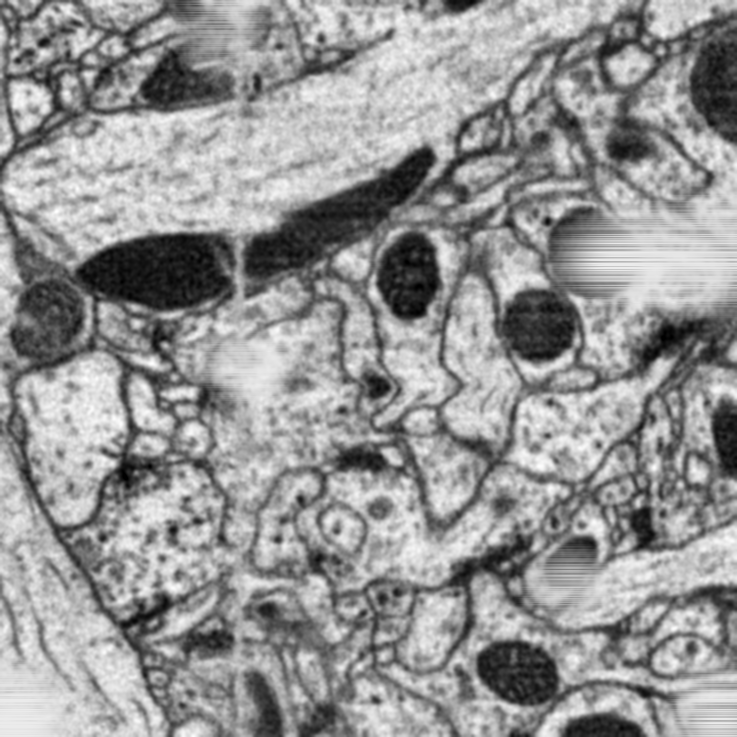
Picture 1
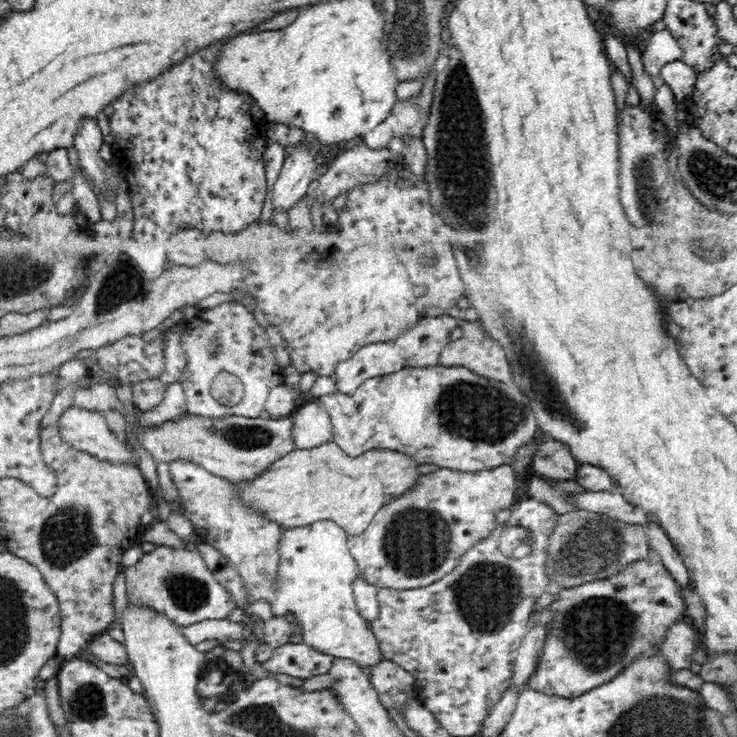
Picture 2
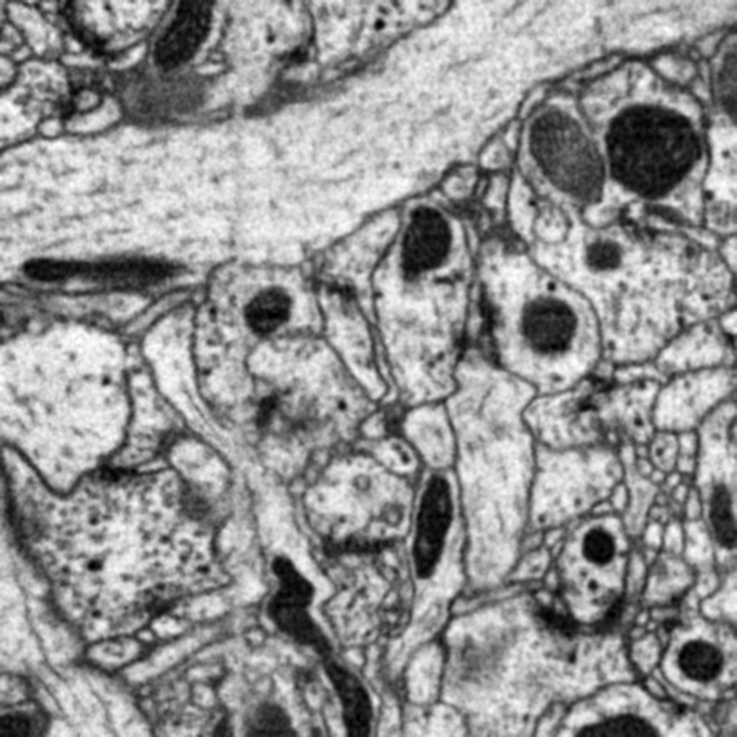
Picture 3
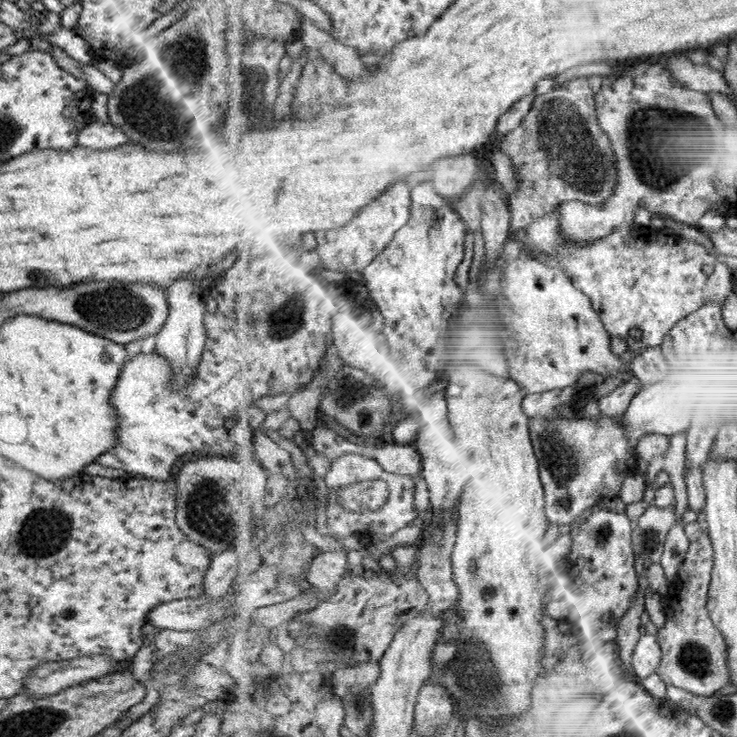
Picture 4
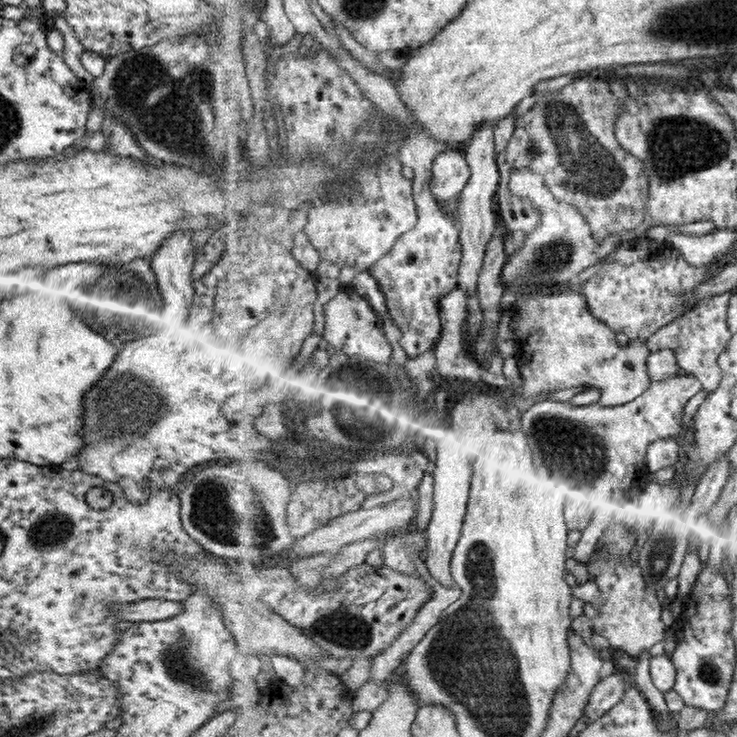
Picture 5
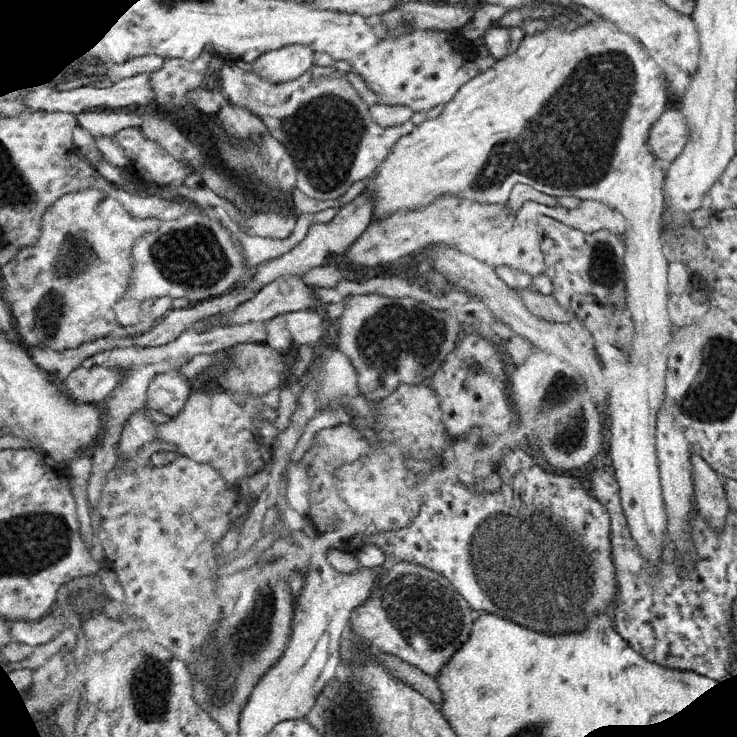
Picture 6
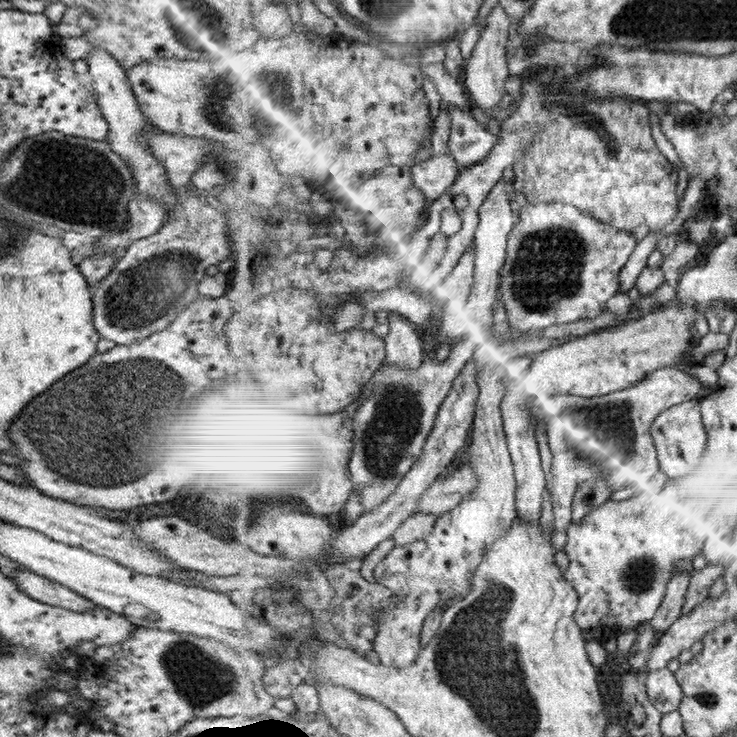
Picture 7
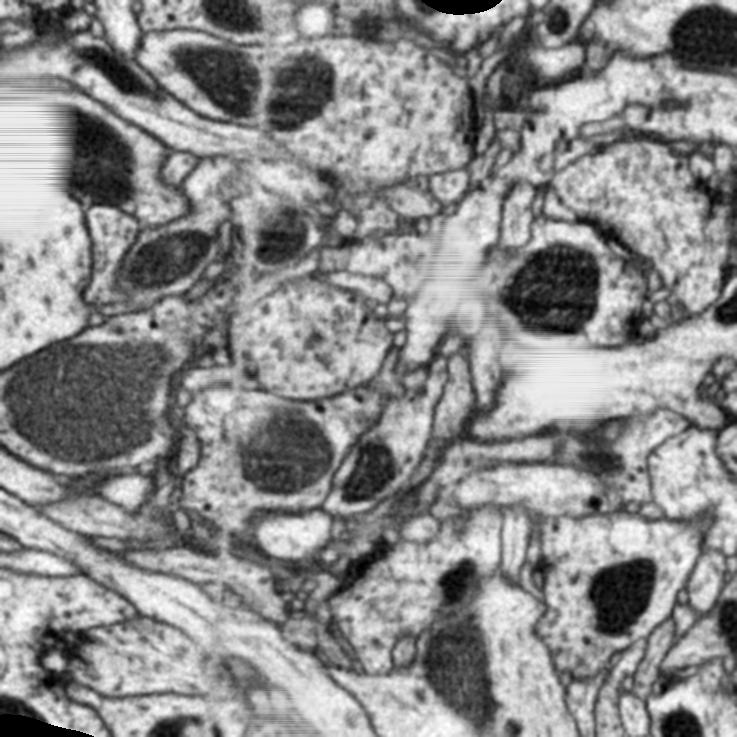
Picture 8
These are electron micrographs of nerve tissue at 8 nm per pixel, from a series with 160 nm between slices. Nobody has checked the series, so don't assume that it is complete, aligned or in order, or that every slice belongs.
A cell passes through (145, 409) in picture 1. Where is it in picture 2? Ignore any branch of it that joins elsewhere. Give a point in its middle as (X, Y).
(299, 166)

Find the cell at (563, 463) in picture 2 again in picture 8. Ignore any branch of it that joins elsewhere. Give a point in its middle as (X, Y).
(449, 187)

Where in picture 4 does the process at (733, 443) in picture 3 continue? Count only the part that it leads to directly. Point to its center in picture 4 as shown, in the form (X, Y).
(730, 527)

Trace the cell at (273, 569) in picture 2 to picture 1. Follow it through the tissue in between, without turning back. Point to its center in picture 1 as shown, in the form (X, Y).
(402, 544)

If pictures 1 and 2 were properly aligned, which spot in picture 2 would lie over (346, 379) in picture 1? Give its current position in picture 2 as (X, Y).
(357, 346)

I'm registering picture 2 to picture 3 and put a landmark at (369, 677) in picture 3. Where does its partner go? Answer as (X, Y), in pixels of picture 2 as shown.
(60, 376)

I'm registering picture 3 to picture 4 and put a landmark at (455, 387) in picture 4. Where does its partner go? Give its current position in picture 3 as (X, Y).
(459, 393)

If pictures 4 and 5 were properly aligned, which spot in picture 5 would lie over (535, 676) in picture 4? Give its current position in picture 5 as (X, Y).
(538, 672)

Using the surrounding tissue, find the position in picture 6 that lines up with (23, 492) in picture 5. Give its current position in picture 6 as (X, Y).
(647, 617)

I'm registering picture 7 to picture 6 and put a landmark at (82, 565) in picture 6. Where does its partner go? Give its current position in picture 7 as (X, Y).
(333, 20)

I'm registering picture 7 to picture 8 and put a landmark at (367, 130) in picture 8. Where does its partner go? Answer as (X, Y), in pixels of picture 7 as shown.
(342, 128)

